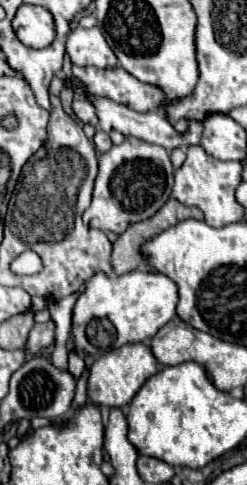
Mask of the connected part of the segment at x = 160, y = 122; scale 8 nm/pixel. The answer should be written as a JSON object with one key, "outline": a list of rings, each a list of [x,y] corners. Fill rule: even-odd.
{"outline":[[[72,77],[70,81],[64,79],[64,85],[70,87],[78,97],[82,97],[82,99],[86,99],[86,101],[90,101],[90,103],[94,105],[94,109],[96,109],[96,113],[98,113],[98,119],[100,119],[100,129],[102,129],[104,133],[110,133],[112,129],[116,129],[116,131],[122,131],[124,135],[132,135],[132,137],[138,137],[138,139],[142,139],[142,141],[146,141],[146,143],[160,145],[160,147],[164,147],[166,151],[172,151],[172,149],[176,149],[176,147],[188,147],[188,145],[198,145],[198,143],[200,143],[200,135],[202,135],[202,123],[200,123],[200,121],[192,121],[188,135],[182,137],[182,135],[178,135],[178,133],[174,131],[174,127],[166,121],[164,113],[158,113],[158,111],[138,113],[138,111],[132,111],[132,109],[126,107],[126,105],[114,103],[114,101],[108,99],[108,97],[92,95],[92,93],[88,93],[88,87],[86,87],[82,81],[78,81],[76,77]]]}

